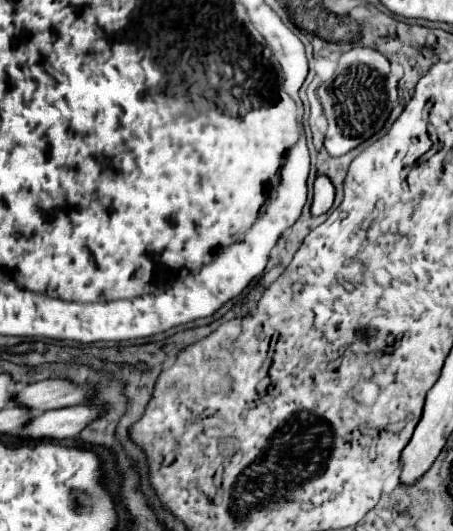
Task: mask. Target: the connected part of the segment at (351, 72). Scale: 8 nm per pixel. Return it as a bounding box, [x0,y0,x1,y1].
[317,47,397,155]

